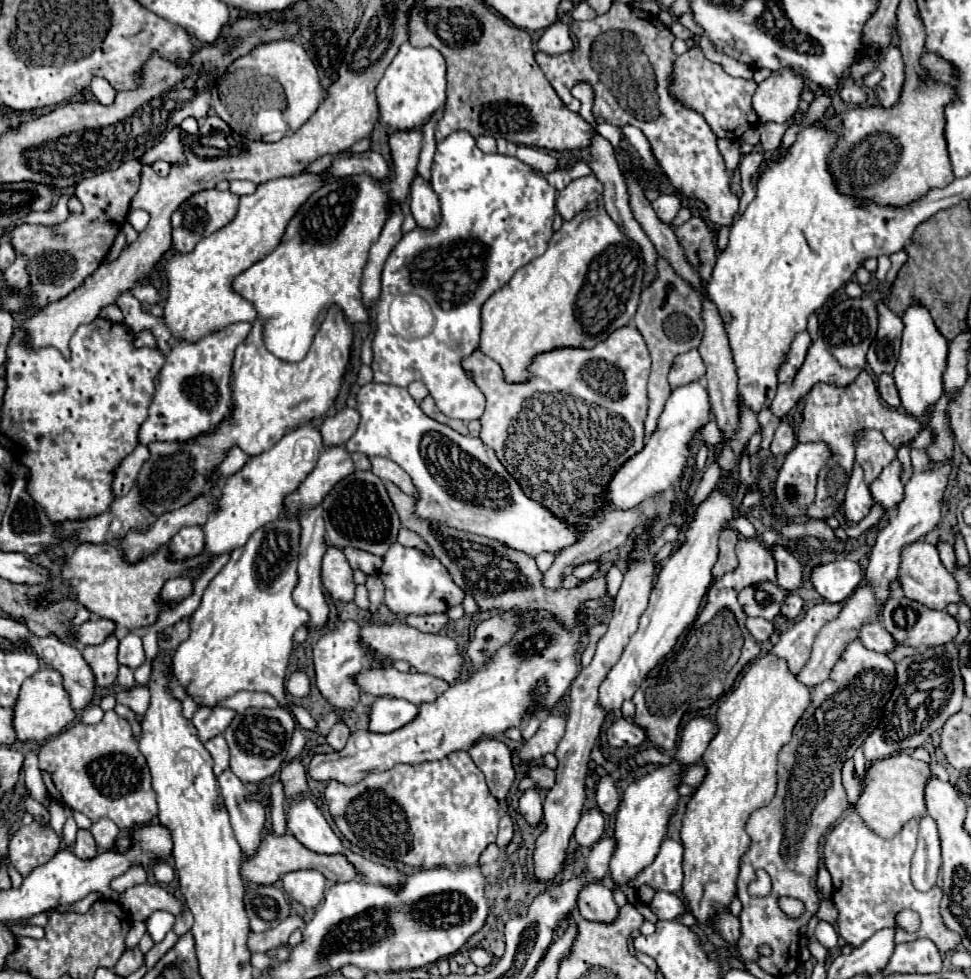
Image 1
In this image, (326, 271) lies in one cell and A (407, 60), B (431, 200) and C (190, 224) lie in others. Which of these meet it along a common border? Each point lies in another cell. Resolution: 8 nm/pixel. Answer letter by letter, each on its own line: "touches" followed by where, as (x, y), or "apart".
A: touches (405, 130)
B: touches (411, 182)
C: apart

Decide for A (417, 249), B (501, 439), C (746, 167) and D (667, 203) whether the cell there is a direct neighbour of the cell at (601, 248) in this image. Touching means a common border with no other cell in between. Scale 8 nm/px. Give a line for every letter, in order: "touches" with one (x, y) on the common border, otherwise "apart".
A: touches (504, 285)
B: touches (543, 352)
C: apart
D: apart

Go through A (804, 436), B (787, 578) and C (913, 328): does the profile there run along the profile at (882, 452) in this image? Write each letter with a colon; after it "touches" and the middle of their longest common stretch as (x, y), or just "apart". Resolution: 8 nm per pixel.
A: touches (883, 435)
B: apart
C: apart

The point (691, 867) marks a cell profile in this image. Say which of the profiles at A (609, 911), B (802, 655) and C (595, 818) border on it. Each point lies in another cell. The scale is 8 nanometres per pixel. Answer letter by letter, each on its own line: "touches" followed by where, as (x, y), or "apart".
A: apart
B: touches (784, 660)
C: apart

